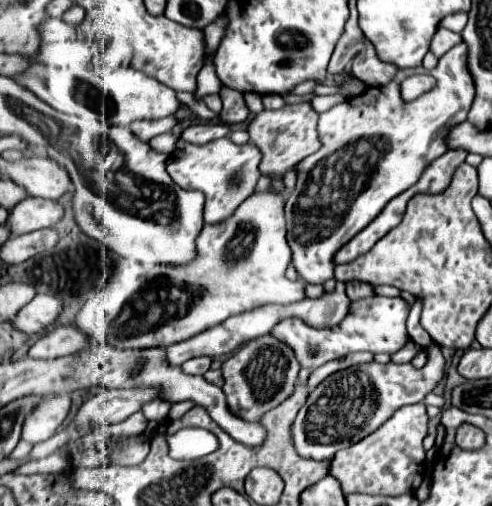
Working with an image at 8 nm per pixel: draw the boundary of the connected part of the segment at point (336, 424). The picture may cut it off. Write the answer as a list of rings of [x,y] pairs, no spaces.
[[[416,299],[410,315],[408,315],[408,331],[414,343],[424,345],[428,353],[428,361],[422,369],[406,365],[380,365],[380,363],[364,363],[344,371],[338,371],[326,377],[306,399],[298,417],[292,425],[294,447],[300,457],[314,461],[328,461],[336,455],[336,451],[354,445],[366,435],[374,433],[384,421],[388,421],[400,407],[420,403],[444,377],[444,357],[440,345],[434,343],[432,337],[426,335],[424,327],[420,327],[420,311],[422,303]]]

